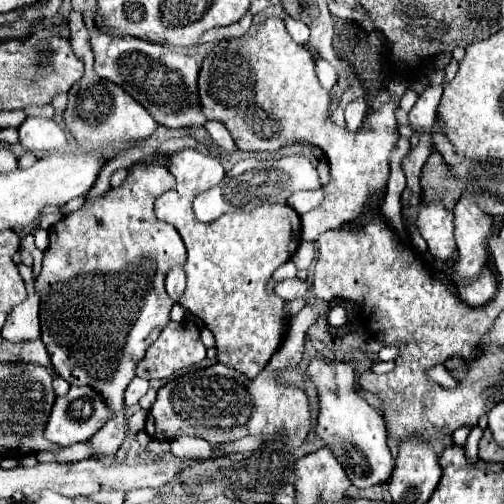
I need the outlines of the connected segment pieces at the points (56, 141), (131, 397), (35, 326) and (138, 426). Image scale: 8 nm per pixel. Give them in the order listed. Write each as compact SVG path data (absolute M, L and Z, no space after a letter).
M26 118L20 128L20 144L32 154L56 152L68 146L64 130L48 118Z
M132 378L132 382L128 384L128 388L126 388L126 392L124 392L124 404L130 408L130 406L134 406L134 404L138 404L138 400L146 394L146 390L148 390L148 382L144 380L144 378Z
M38 294L28 296L14 312L10 312L4 328L2 338L8 342L26 342L40 338L40 320L38 320Z
M138 410L136 414L132 414L130 418L128 418L128 428L130 428L130 432L140 432L140 430L144 430L144 422L146 422L146 410Z

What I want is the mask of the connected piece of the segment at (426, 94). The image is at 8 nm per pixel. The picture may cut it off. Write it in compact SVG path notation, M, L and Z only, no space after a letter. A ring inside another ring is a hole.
M428 86L408 114L410 126L414 126L416 130L430 130L436 122L436 108L440 104L440 96L442 86Z

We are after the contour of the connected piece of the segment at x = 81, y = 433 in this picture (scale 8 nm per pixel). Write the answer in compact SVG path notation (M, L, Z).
M70 386L66 396L56 398L44 436L46 436L46 440L50 440L54 444L60 444L60 446L70 446L70 444L76 444L76 442L88 442L88 438L110 416L112 416L110 406L106 404L106 400L92 386Z

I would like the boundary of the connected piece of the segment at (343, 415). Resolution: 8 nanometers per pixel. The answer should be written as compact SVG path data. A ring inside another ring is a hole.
M312 358L306 374L318 388L320 412L316 436L338 458L350 482L358 488L372 488L388 482L394 470L394 458L386 444L384 418L358 392L354 362L328 362L322 358Z

